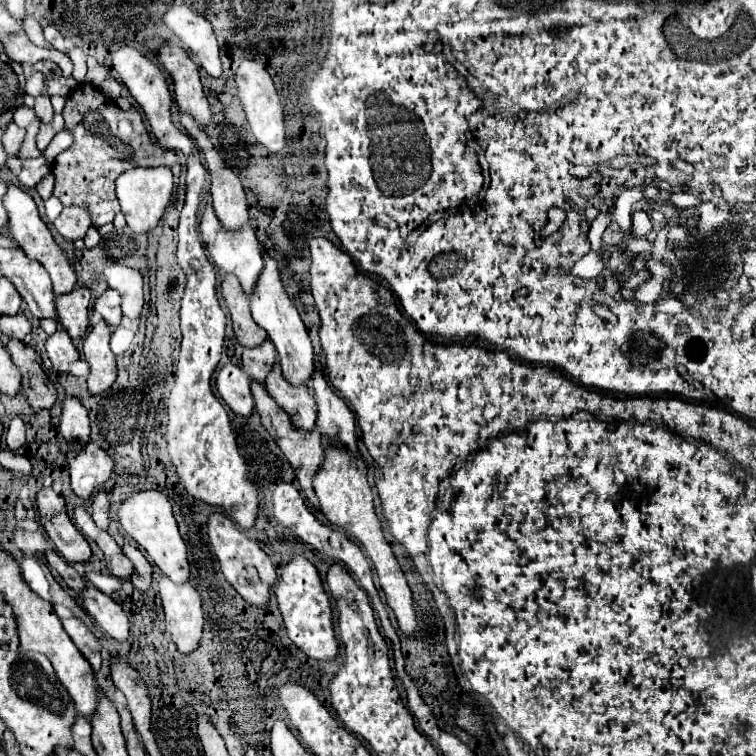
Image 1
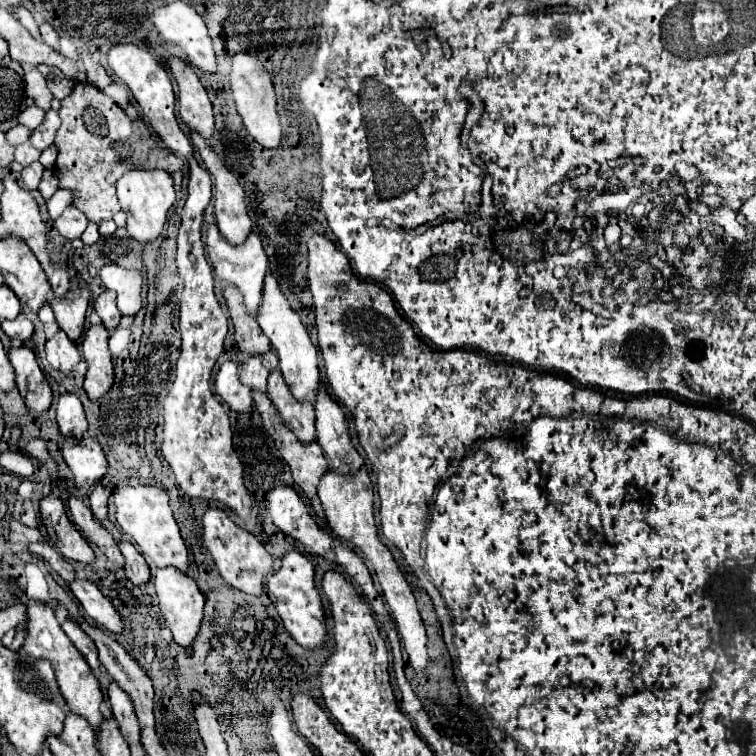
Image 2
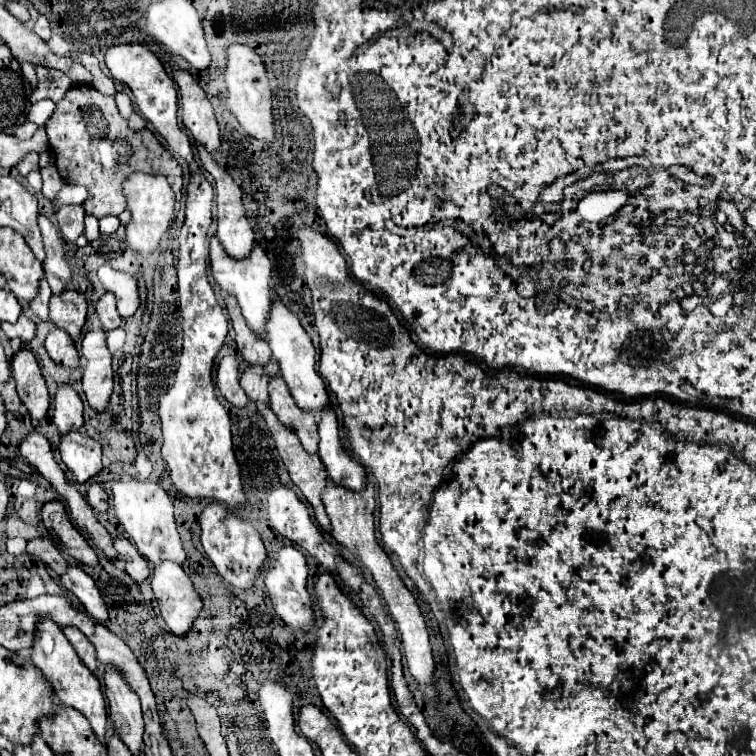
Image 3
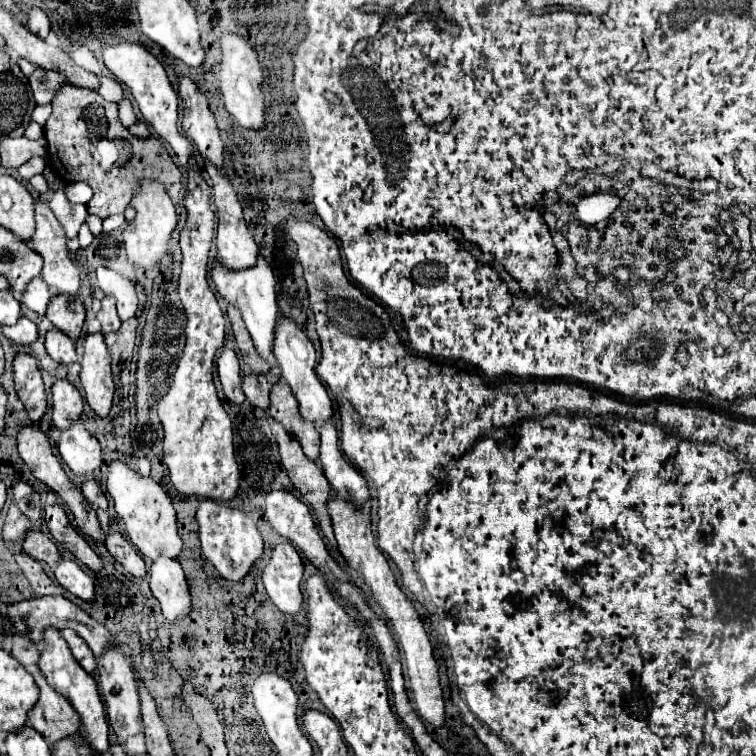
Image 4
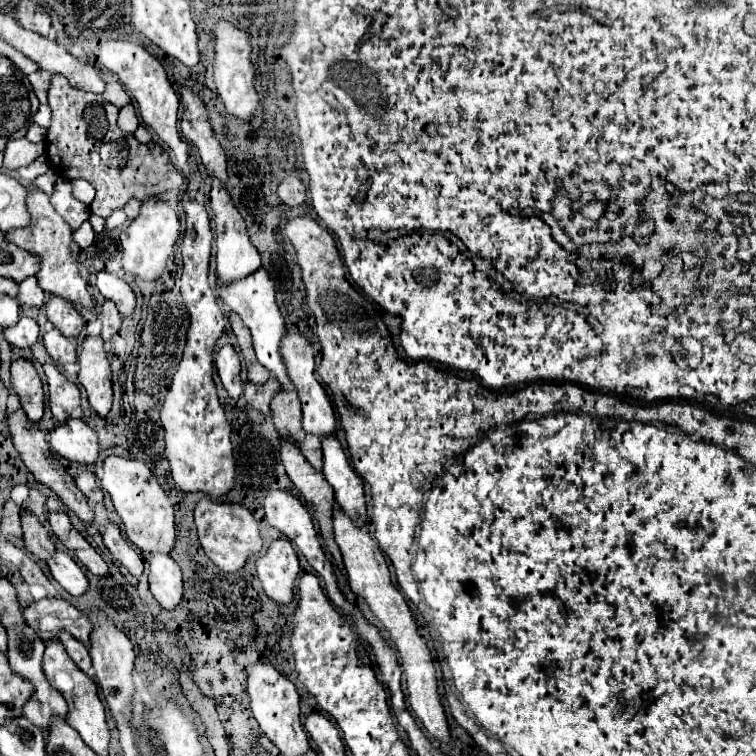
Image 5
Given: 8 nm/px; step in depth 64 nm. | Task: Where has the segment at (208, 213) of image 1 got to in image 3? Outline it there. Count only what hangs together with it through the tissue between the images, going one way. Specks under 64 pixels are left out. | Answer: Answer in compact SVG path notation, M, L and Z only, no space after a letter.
M212 236L210 238L210 270L212 270L212 276L214 280L218 282L218 286L236 296L240 308L242 308L242 314L248 322L248 326L252 326L252 330L260 336L264 336L264 324L268 320L268 312L270 312L270 304L272 304L272 264L264 252L264 248L254 242L254 248L252 248L252 254L240 262L236 262L236 258L228 258L228 254L224 254L224 248L220 246L218 238Z

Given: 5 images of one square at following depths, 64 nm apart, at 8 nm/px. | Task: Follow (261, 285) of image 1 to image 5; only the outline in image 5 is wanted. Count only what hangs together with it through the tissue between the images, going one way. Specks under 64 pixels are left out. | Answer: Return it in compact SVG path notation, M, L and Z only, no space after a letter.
M288 330L284 334L282 342L280 342L280 356L284 358L284 364L288 366L288 376L292 378L292 384L298 392L300 402L302 402L302 426L304 426L304 430L312 432L312 434L318 434L318 436L332 434L334 426L336 426L336 418L334 418L334 410L332 410L332 404L330 404L330 398L328 398L326 390L316 380L312 344L302 334Z

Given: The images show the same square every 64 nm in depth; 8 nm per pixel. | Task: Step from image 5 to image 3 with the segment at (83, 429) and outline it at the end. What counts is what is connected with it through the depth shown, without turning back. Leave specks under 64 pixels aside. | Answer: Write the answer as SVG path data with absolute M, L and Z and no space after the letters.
M68 432L66 436L62 436L60 454L64 464L80 484L88 482L104 468L100 442L84 436L82 432Z

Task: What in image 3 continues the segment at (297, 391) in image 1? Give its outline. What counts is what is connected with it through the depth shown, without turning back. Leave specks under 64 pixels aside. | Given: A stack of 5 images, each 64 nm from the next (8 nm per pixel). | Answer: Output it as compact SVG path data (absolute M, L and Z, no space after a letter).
M280 376L270 378L268 392L270 392L270 408L274 410L278 420L298 436L306 452L316 454L318 452L316 414L308 414L296 406L286 382Z

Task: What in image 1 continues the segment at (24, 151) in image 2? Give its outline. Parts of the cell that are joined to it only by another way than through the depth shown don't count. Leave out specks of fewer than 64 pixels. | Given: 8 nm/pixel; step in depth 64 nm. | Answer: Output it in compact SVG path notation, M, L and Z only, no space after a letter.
M37 120L30 124L26 128L26 135L24 141L22 143L22 148L20 148L20 154L18 154L18 158L36 158L36 156L40 156L40 152L38 152L38 148L36 148L36 135L39 131L39 125L41 121Z

